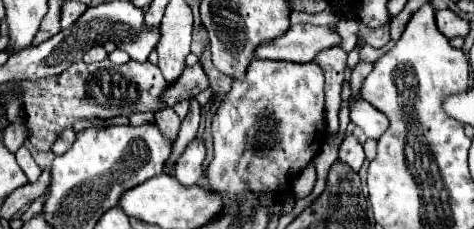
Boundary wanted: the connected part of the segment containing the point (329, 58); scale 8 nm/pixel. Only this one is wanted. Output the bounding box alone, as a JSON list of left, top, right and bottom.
[314,46,346,134]

